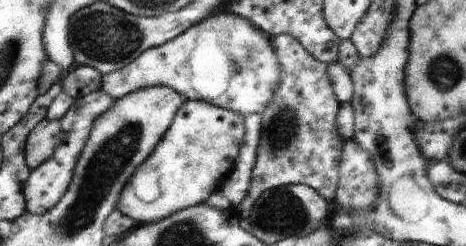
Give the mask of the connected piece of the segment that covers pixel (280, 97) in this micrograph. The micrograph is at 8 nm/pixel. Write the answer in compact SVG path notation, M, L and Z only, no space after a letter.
M279 34L271 39L272 47L280 61L280 86L273 95L273 101L265 108L261 117L261 141L257 147L257 159L249 191L241 205L235 208L241 219L248 218L257 199L268 189L277 189L289 184L303 184L318 191L330 203L336 197L337 187L340 186L340 163L343 139L339 137L336 128L337 111L340 101L333 91L332 79L328 76L328 63L323 63L314 57L297 39L291 35Z

